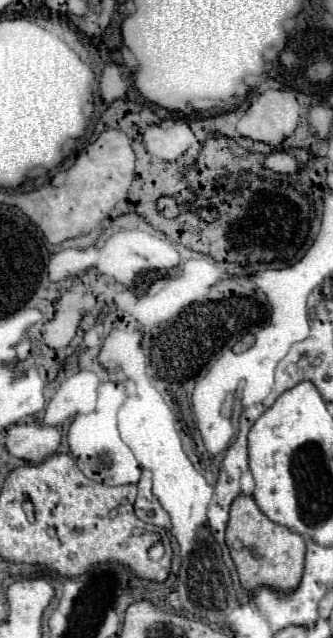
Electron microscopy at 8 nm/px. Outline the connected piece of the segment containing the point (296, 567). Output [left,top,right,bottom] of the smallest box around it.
[225,494,305,592]

